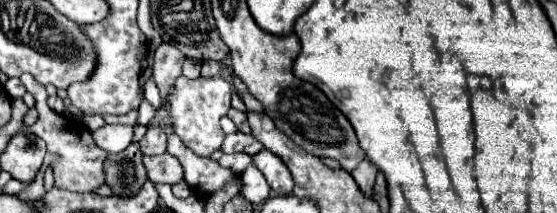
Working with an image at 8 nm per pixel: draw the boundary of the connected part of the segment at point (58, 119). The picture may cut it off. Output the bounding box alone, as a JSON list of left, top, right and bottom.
[19,73,107,193]

